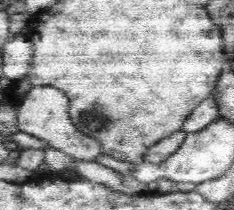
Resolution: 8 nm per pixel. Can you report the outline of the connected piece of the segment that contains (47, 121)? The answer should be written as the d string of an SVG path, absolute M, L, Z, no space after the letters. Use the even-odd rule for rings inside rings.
M38 86L27 90L23 94L17 110L20 130L51 142L53 149L71 153L75 158L91 161L96 154L103 150L97 139L79 131L69 115L69 104L69 98L57 88Z

